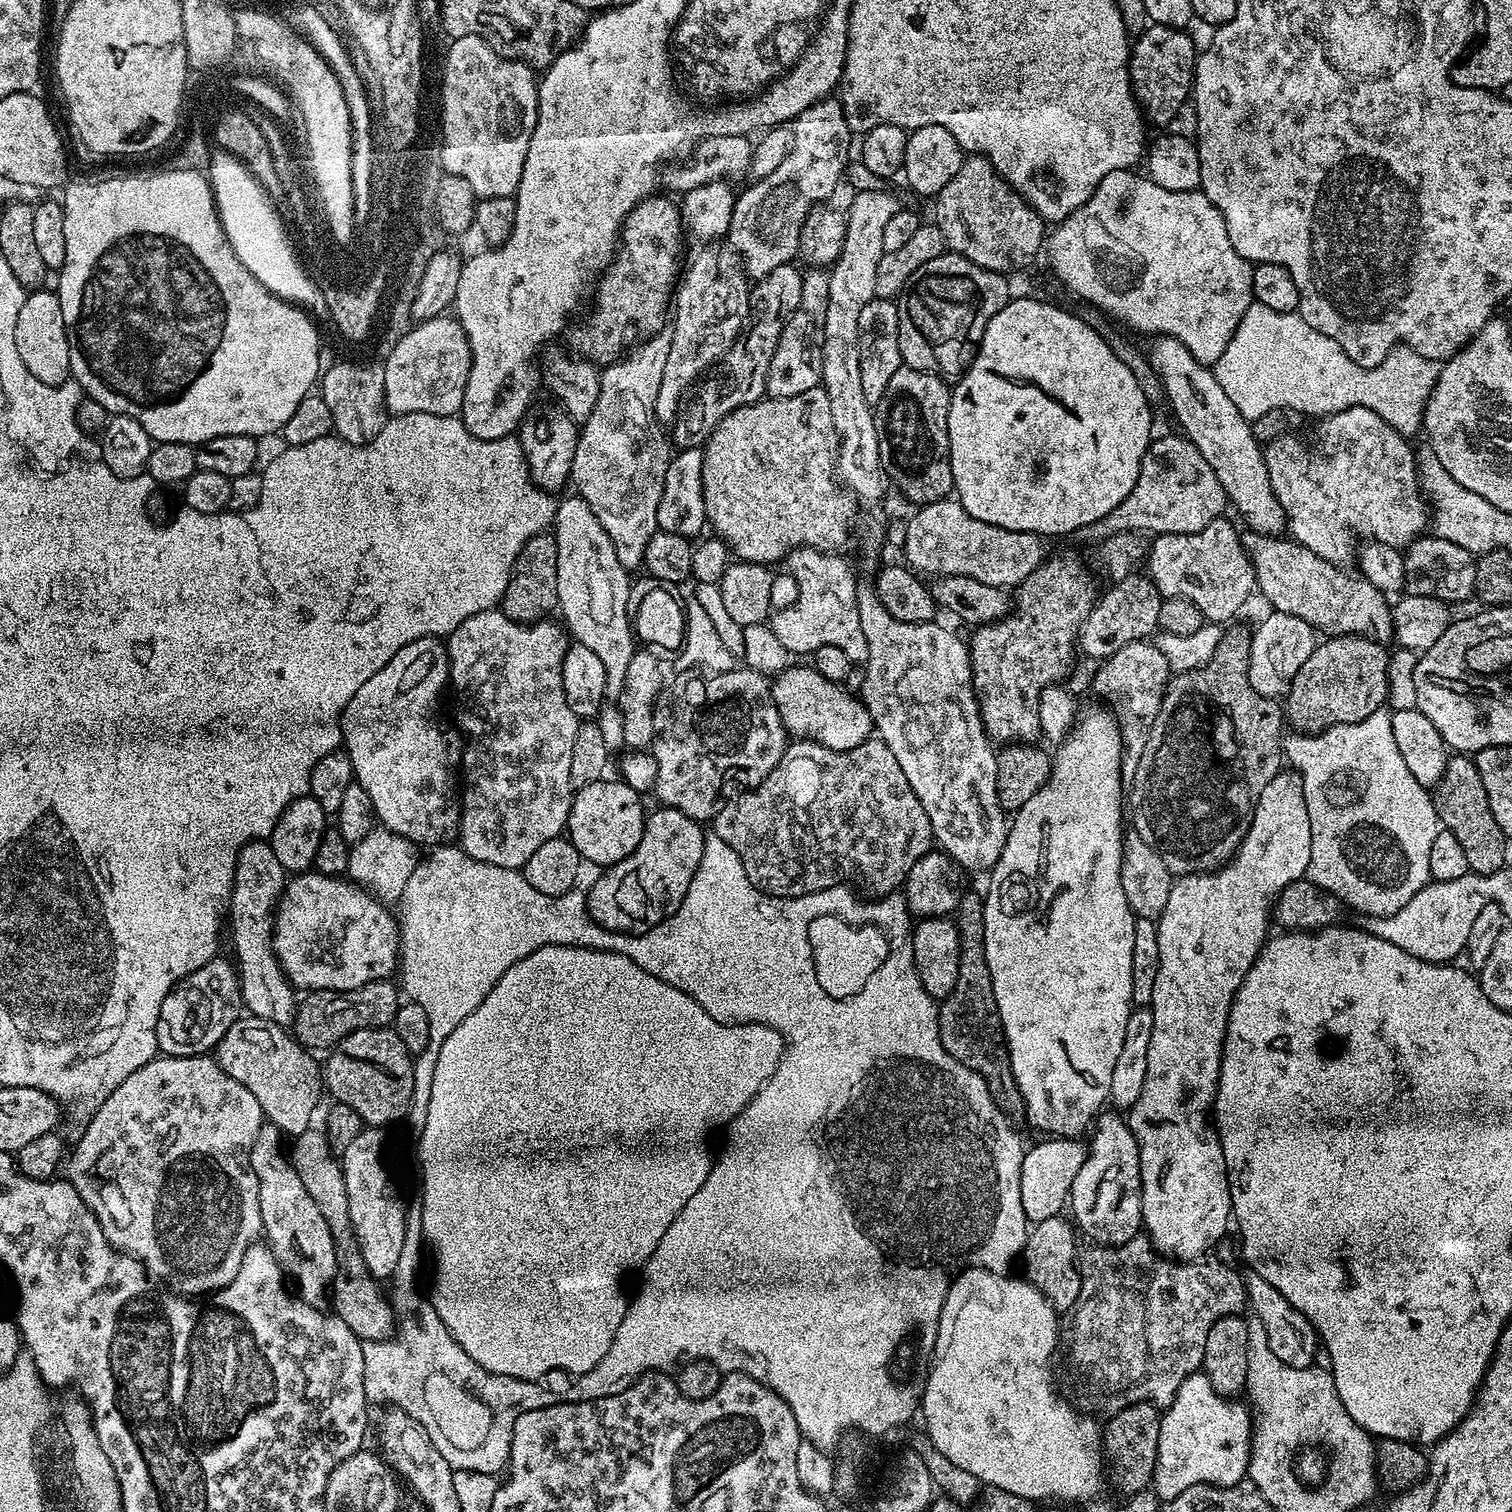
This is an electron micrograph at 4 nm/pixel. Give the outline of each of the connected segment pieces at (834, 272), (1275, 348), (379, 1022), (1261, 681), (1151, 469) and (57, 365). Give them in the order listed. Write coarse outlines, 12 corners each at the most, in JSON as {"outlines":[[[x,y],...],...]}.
{"outlines":[[[891,191],[857,192],[828,272],[830,318],[874,299]],[[1255,302],[1214,365],[1250,422],[1374,410],[1423,429],[1441,365],[1363,368],[1296,312]],[[391,979],[308,992],[290,1025],[305,1048],[389,1027],[402,1003]],[[1272,610],[1253,629],[1248,677],[1285,697],[1318,643],[1315,629]],[[1157,435],[1134,490],[1079,529],[1194,534],[1228,496],[1187,436]],[[57,293],[25,295],[14,346],[26,370],[59,384],[71,373]]]}

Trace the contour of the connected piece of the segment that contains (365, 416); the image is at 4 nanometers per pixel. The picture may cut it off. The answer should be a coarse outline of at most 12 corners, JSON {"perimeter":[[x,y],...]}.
{"perimeter":[[336,363],[319,395],[332,432],[366,444],[390,419],[376,364]]}

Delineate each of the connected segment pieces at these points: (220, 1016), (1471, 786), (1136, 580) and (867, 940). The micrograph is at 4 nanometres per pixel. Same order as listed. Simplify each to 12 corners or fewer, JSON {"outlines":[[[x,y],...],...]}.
{"outlines":[[[231,959],[211,960],[166,994],[156,1047],[211,1053],[241,1015]],[[1449,755],[1432,792],[1442,827],[1475,875],[1505,867],[1471,755]],[[1135,572],[1097,599],[1077,640],[1105,660],[1159,627],[1163,597]],[[807,923],[820,982],[854,992],[888,957],[874,924]]]}

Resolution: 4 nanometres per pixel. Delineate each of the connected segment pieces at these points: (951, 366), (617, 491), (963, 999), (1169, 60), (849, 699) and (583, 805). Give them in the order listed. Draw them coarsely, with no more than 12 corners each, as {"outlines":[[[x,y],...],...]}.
{"outlines":[[[936,258],[898,297],[905,368],[955,382],[988,323],[984,284]],[[671,331],[600,372],[570,484],[629,570],[658,530],[640,473]],[[965,891],[958,982],[940,1004],[940,1041],[1021,1115],[986,966],[983,899]],[[1149,23],[1131,45],[1132,93],[1149,125],[1193,95],[1198,47]],[[810,666],[775,673],[784,730],[834,750],[873,735],[863,699]],[[620,778],[575,789],[567,839],[607,866],[642,842],[646,807]]]}

